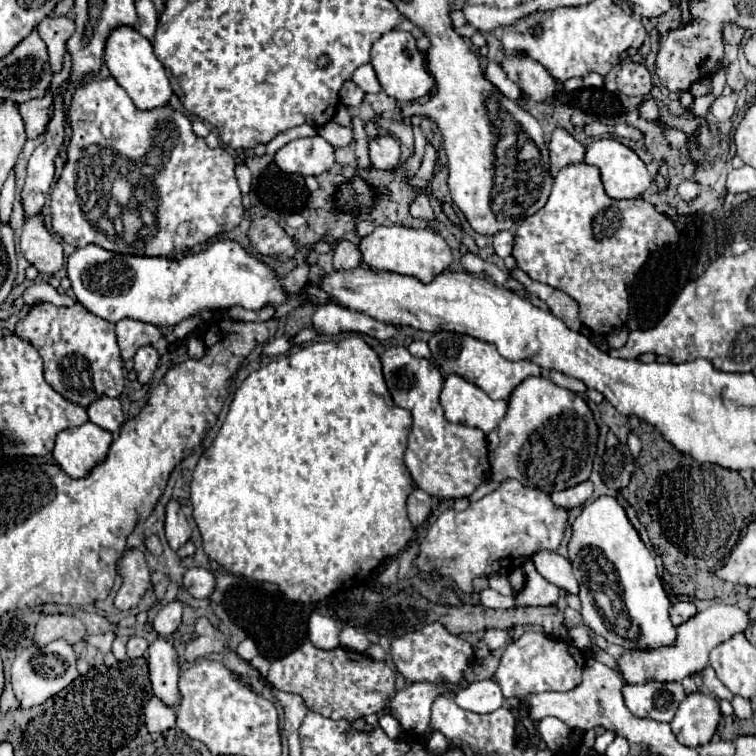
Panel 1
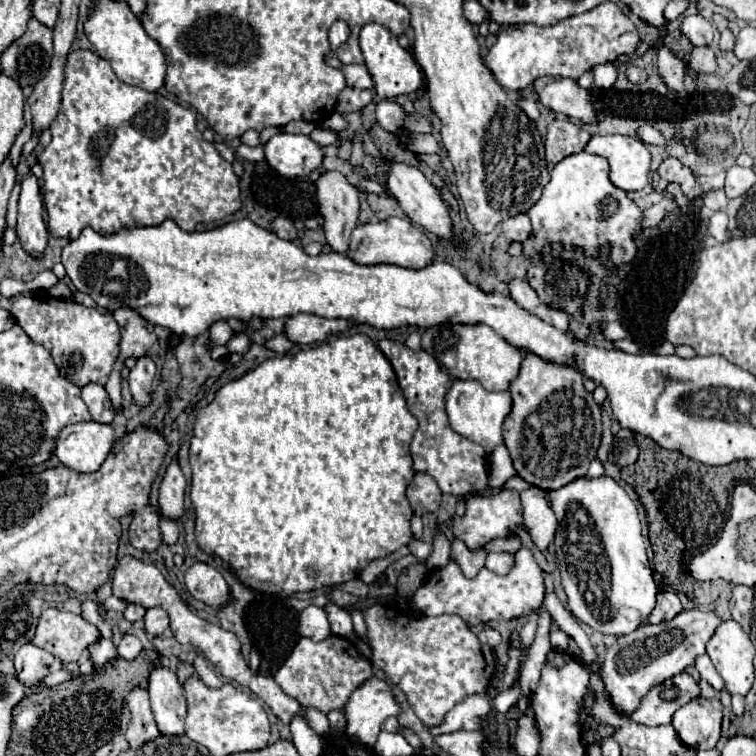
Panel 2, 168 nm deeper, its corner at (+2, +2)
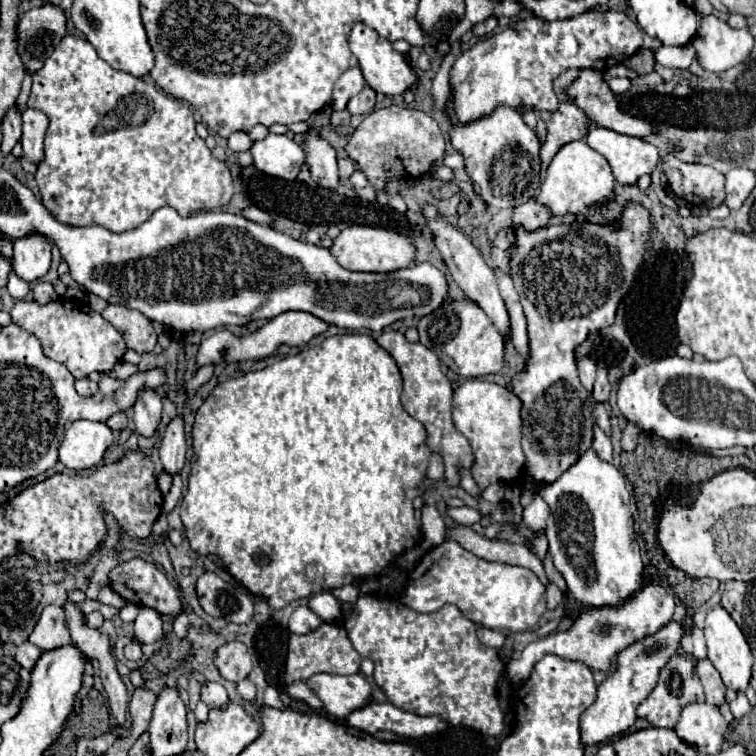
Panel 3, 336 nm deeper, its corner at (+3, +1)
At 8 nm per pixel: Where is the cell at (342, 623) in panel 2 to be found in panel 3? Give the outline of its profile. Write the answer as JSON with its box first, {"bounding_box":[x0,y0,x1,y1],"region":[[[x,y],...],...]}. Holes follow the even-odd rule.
{"bounding_box":[308,592,342,622],"region":[[[322,592],[322,594],[310,596],[308,608],[310,608],[312,612],[316,612],[324,622],[328,622],[328,620],[340,622],[340,620],[342,620],[342,612],[340,612],[338,600],[336,600],[330,592]]]}

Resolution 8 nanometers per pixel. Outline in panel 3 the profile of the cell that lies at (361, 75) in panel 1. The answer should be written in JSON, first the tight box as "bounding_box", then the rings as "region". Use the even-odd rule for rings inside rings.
{"bounding_box":[331,68,366,110],"region":[[[350,68],[350,70],[346,70],[346,72],[338,78],[338,82],[336,82],[336,86],[334,86],[334,98],[332,98],[331,102],[332,110],[344,110],[346,104],[348,104],[348,100],[350,100],[352,96],[356,96],[364,86],[366,86],[366,82],[364,82],[364,76],[362,76],[360,68]]]}

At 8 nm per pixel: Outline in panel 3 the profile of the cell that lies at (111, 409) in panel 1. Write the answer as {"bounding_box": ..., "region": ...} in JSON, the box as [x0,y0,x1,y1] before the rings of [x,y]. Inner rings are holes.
{"bounding_box":[74,378,98,396],"region":[[[80,378],[80,380],[76,380],[76,382],[74,382],[74,388],[76,388],[76,392],[78,392],[80,396],[92,396],[92,394],[98,392],[98,384],[96,384],[94,380],[90,380],[90,378]]]}

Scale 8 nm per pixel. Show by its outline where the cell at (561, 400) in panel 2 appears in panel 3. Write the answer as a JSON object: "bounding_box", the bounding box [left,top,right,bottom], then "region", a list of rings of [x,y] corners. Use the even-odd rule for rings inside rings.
{"bounding_box":[510,202,654,484],"region":[[[628,202],[622,216],[610,224],[572,222],[544,226],[538,230],[524,230],[514,226],[516,248],[510,256],[510,276],[520,294],[524,314],[528,320],[530,336],[530,358],[524,372],[512,380],[516,396],[522,400],[522,448],[526,454],[526,472],[544,484],[550,484],[562,476],[584,452],[592,446],[592,408],[588,408],[588,392],[578,380],[574,350],[590,336],[598,334],[600,328],[608,328],[614,322],[620,300],[630,292],[636,278],[638,266],[644,260],[644,252],[650,248],[650,236],[654,232],[650,212],[638,202]]]}

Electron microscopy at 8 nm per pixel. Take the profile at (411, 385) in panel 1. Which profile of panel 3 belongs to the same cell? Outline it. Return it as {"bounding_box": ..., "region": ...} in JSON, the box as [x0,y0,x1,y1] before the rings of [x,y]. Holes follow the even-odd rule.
{"bounding_box":[378,330,472,486],"region":[[[384,330],[378,336],[378,344],[396,360],[402,378],[404,378],[404,390],[402,390],[402,404],[406,412],[420,420],[428,430],[428,446],[432,452],[440,452],[444,456],[446,464],[446,480],[450,486],[458,484],[458,468],[470,468],[472,466],[472,450],[468,440],[456,430],[452,422],[452,384],[440,370],[440,360],[436,352],[426,348],[420,342],[408,342],[402,332]]]}

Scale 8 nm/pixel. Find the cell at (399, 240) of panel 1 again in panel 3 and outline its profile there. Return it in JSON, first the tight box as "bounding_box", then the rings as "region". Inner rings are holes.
{"bounding_box":[330,226,416,272],"region":[[[372,226],[344,228],[334,238],[330,252],[332,252],[332,256],[336,256],[336,260],[342,268],[358,270],[358,272],[394,272],[400,268],[408,268],[416,256],[416,250],[406,236],[386,230],[386,228],[372,228]]]}

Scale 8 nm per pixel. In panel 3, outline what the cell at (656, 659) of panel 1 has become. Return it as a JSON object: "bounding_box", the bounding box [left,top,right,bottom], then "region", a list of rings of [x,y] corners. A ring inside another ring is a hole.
{"bounding_box":[580,622,684,746],"region":[[[668,622],[656,634],[628,646],[624,652],[618,654],[616,672],[610,674],[598,686],[596,702],[592,706],[588,706],[580,716],[580,740],[584,746],[600,744],[612,736],[618,736],[636,722],[636,706],[656,686],[660,668],[664,668],[664,660],[668,660],[668,656],[672,656],[672,652],[676,652],[676,648],[680,644],[680,636],[684,636],[684,628],[680,628],[680,622]]]}

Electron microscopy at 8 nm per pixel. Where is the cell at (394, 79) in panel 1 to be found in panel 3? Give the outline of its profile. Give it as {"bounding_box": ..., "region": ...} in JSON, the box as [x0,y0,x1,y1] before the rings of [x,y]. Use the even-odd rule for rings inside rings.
{"bounding_box":[350,22,416,96],"region":[[[360,22],[354,24],[354,28],[352,28],[352,32],[350,32],[350,50],[352,50],[352,54],[354,54],[354,56],[358,58],[358,62],[360,62],[360,70],[362,70],[362,74],[364,74],[366,84],[368,84],[372,90],[376,90],[376,92],[380,92],[380,94],[384,94],[384,96],[404,94],[404,92],[416,82],[416,74],[414,74],[414,70],[408,66],[406,58],[404,58],[400,52],[396,52],[386,38],[382,38],[376,30],[372,30],[372,28],[366,26],[366,24],[360,24]]]}

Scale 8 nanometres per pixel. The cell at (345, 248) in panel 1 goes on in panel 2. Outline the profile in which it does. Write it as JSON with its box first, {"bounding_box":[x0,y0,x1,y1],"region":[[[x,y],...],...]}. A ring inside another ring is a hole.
{"bounding_box":[317,171,359,255],"region":[[[329,171],[317,179],[317,203],[325,219],[327,245],[335,253],[347,255],[351,231],[359,221],[359,189],[341,173]]]}

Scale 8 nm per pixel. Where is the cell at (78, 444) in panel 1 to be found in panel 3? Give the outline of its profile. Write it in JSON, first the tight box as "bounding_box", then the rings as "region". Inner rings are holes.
{"bounding_box":[60,420,112,472],"region":[[[76,420],[66,430],[60,444],[60,462],[76,472],[94,468],[102,462],[102,456],[110,444],[112,430],[104,422]]]}

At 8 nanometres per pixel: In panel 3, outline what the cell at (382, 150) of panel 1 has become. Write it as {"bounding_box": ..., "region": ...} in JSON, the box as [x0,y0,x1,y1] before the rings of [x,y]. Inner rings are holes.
{"bounding_box":[424,206,510,338],"region":[[[424,206],[424,216],[428,220],[428,226],[432,228],[434,232],[434,240],[436,240],[436,246],[454,278],[454,282],[464,290],[464,294],[468,298],[472,298],[476,304],[480,304],[480,308],[486,312],[486,316],[492,320],[492,324],[498,328],[498,332],[508,338],[510,336],[510,318],[508,318],[508,312],[506,312],[506,306],[504,306],[504,300],[498,292],[498,284],[496,284],[496,276],[492,272],[492,268],[484,262],[484,258],[480,256],[478,248],[462,234],[458,232],[454,226],[450,226],[448,222],[442,220],[442,216],[438,216],[438,210],[436,206]]]}

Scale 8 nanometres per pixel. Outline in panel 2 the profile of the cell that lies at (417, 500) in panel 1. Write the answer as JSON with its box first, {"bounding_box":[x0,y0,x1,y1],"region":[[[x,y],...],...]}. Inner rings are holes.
{"bounding_box":[407,473,441,515],"region":[[[417,473],[411,481],[411,485],[407,487],[407,499],[411,503],[411,509],[417,515],[425,515],[439,507],[441,491],[433,477],[429,477],[425,473]]]}

